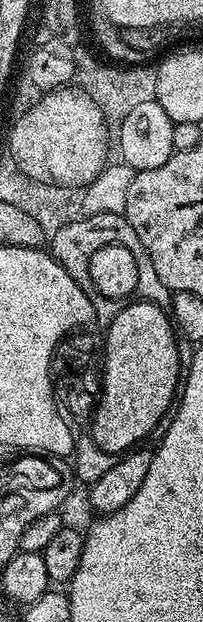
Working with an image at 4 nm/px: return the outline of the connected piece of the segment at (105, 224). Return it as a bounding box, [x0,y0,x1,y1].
[50,213,171,306]

